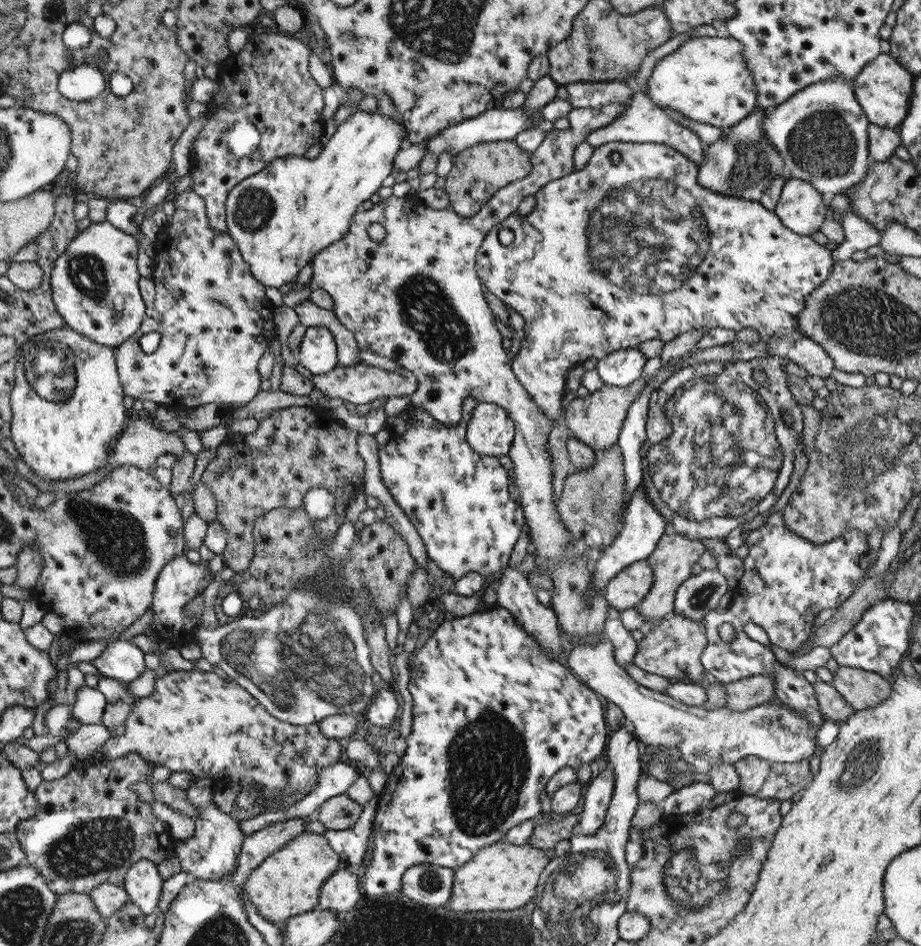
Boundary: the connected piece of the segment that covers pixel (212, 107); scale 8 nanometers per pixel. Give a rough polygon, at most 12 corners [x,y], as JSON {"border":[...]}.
{"border":[[249,33],[219,65],[189,152],[191,190],[225,201],[324,134],[310,50]]}

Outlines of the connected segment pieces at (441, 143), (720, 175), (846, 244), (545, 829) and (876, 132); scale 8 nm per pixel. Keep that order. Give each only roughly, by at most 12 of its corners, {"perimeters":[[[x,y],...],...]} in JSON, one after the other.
{"perimeters":[[[521,107],[490,109],[426,139],[454,157],[476,143],[512,141],[534,127]],[[757,107],[706,144],[698,184],[760,201],[788,174]],[[850,209],[841,216],[846,237],[834,262],[880,244],[882,234]],[[580,814],[554,817],[536,826],[528,842],[554,849],[578,830]],[[868,126],[868,156],[884,162],[902,145],[897,128]]]}

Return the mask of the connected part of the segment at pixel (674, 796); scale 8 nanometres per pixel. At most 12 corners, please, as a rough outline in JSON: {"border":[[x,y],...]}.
{"border":[[694,782],[672,791],[662,803],[664,815],[706,808],[717,790]]}

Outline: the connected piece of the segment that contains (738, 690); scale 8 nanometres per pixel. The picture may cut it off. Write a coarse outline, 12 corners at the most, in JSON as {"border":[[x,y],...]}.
{"border":[[756,674],[725,685],[730,710],[775,698],[774,678]]}

